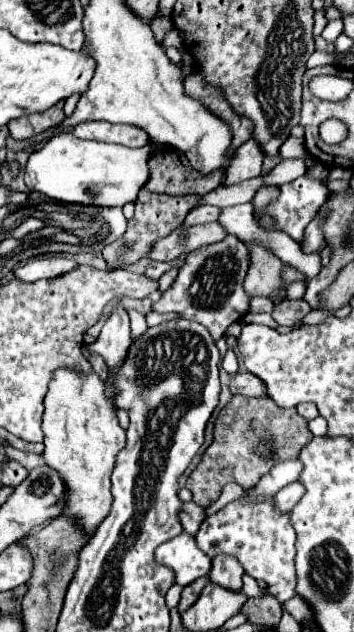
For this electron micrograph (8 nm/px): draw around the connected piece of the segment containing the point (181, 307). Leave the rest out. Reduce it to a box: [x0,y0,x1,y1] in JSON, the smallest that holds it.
[152,235,250,339]

